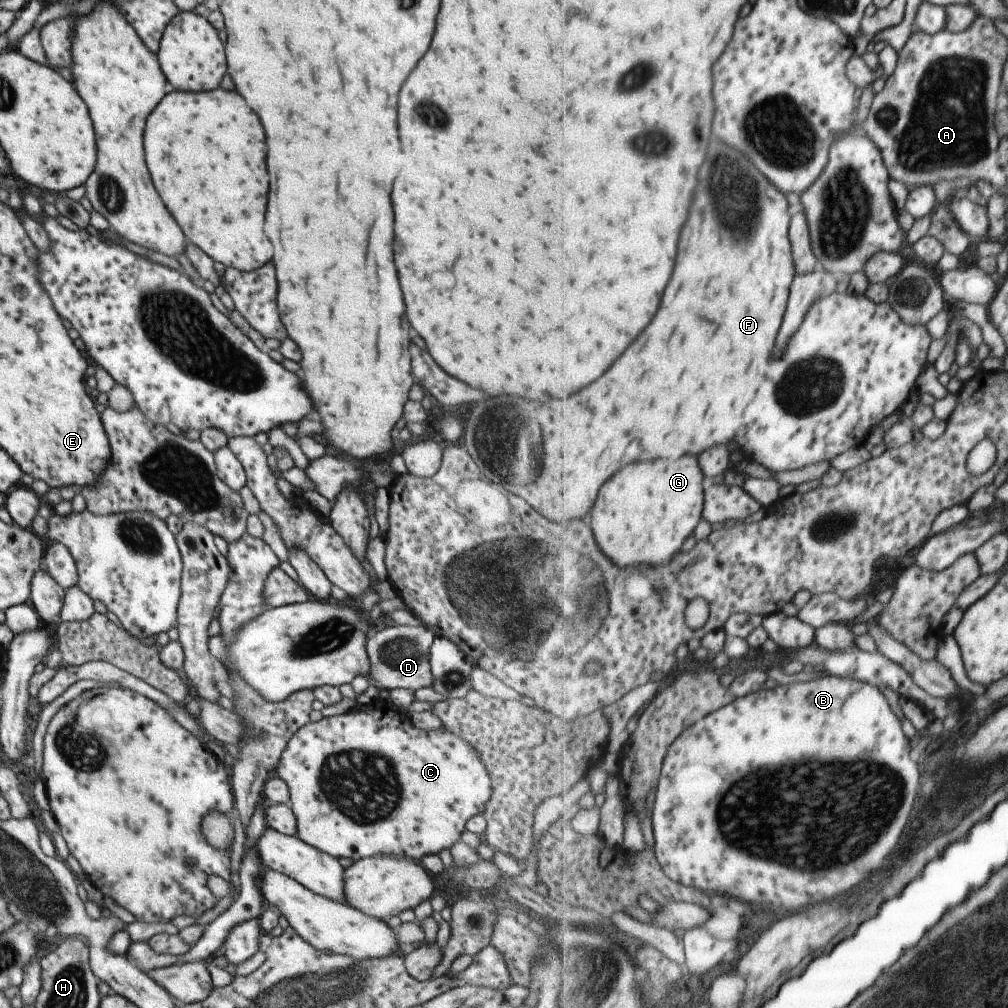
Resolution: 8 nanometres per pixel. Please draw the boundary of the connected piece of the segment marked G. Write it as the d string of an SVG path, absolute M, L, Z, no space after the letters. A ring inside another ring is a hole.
M693 454L681 456L677 462L651 458L625 466L615 478L603 484L599 502L595 502L591 524L596 541L604 554L623 568L671 562L704 516L707 484L699 460Z

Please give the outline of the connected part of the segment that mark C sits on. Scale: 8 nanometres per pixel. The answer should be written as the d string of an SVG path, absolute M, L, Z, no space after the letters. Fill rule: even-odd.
M377 696L375 702L369 702L369 704L371 704L371 707L367 709L354 705L352 709L340 715L321 717L318 721L310 720L301 728L298 728L284 746L275 768L275 774L285 782L288 789L288 805L293 812L296 824L295 838L299 838L307 846L311 846L311 848L315 848L335 859L343 857L357 861L383 854L411 858L411 860L421 862L421 858L425 854L437 855L441 850L448 850L455 842L460 841L465 822L471 816L483 813L485 802L491 796L489 776L487 776L487 770L485 770L483 762L479 760L479 753L476 748L459 735L453 734L443 726L428 731L416 728L403 712L399 712L398 708L393 706L389 699L383 700Z

